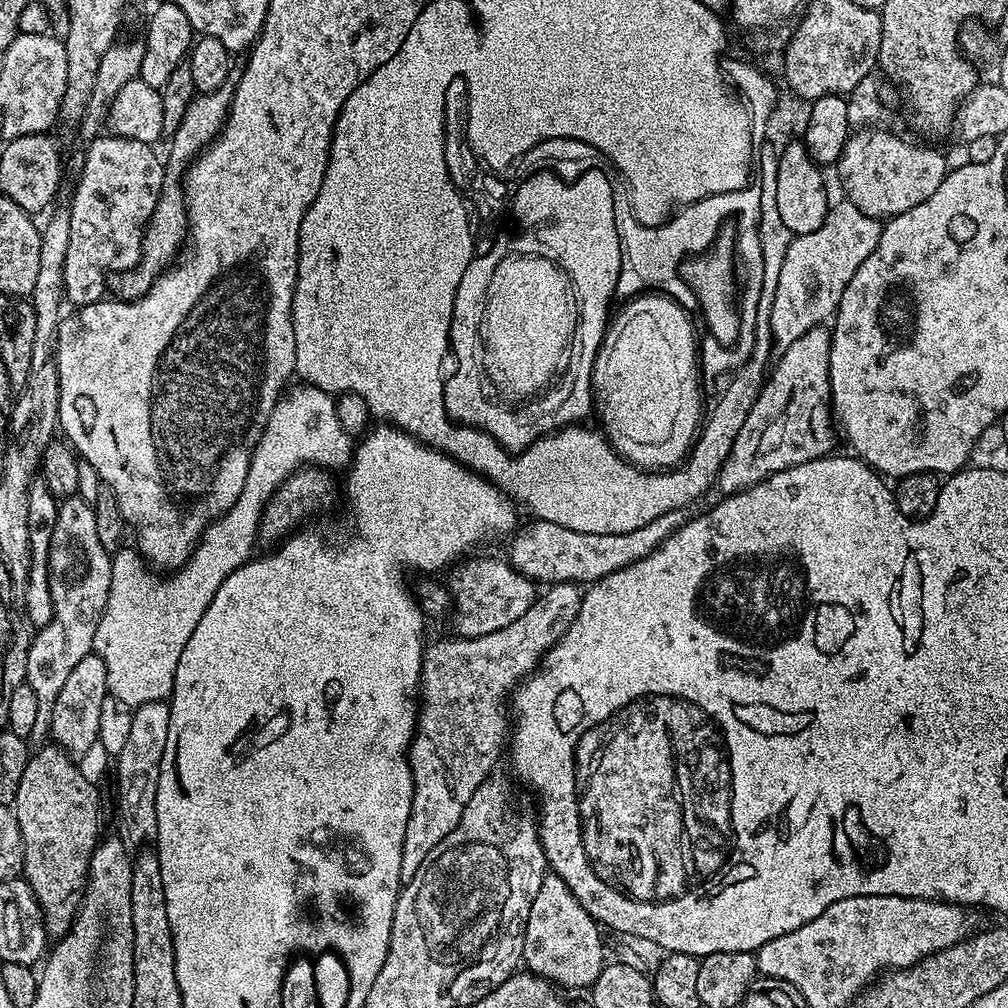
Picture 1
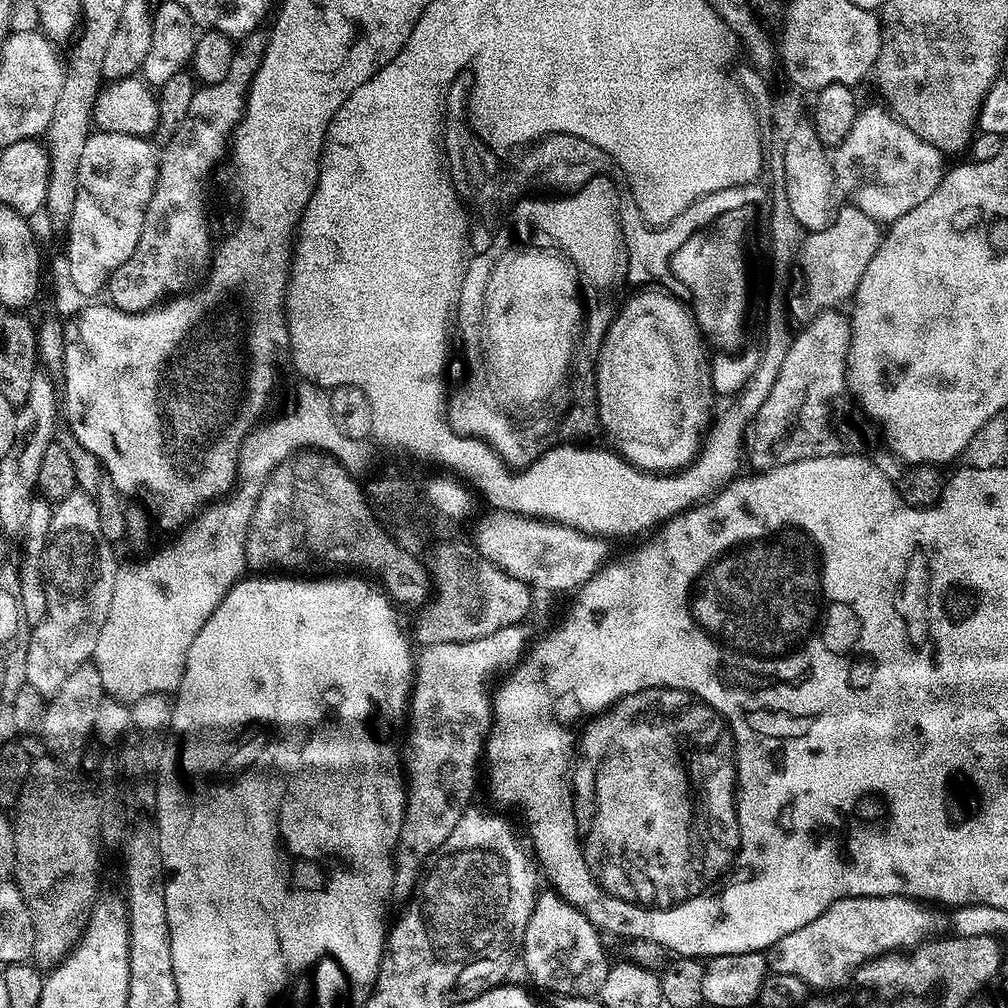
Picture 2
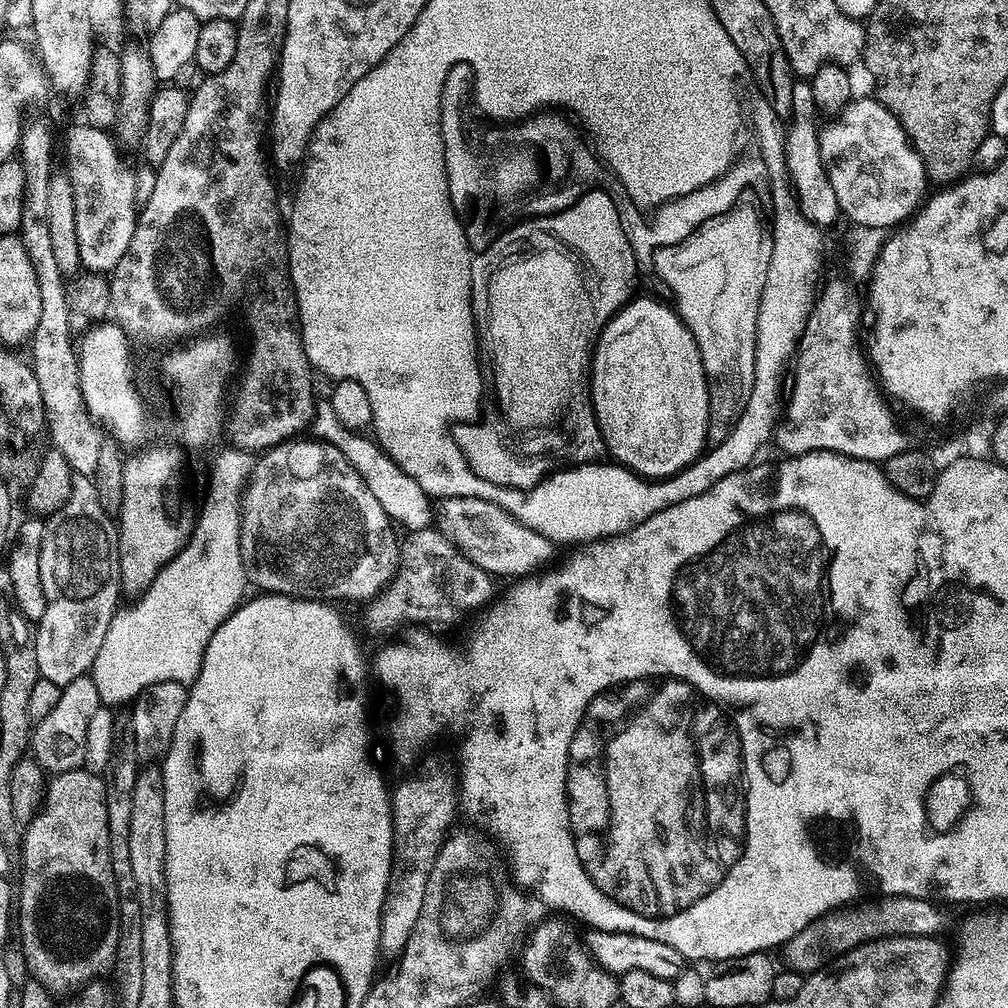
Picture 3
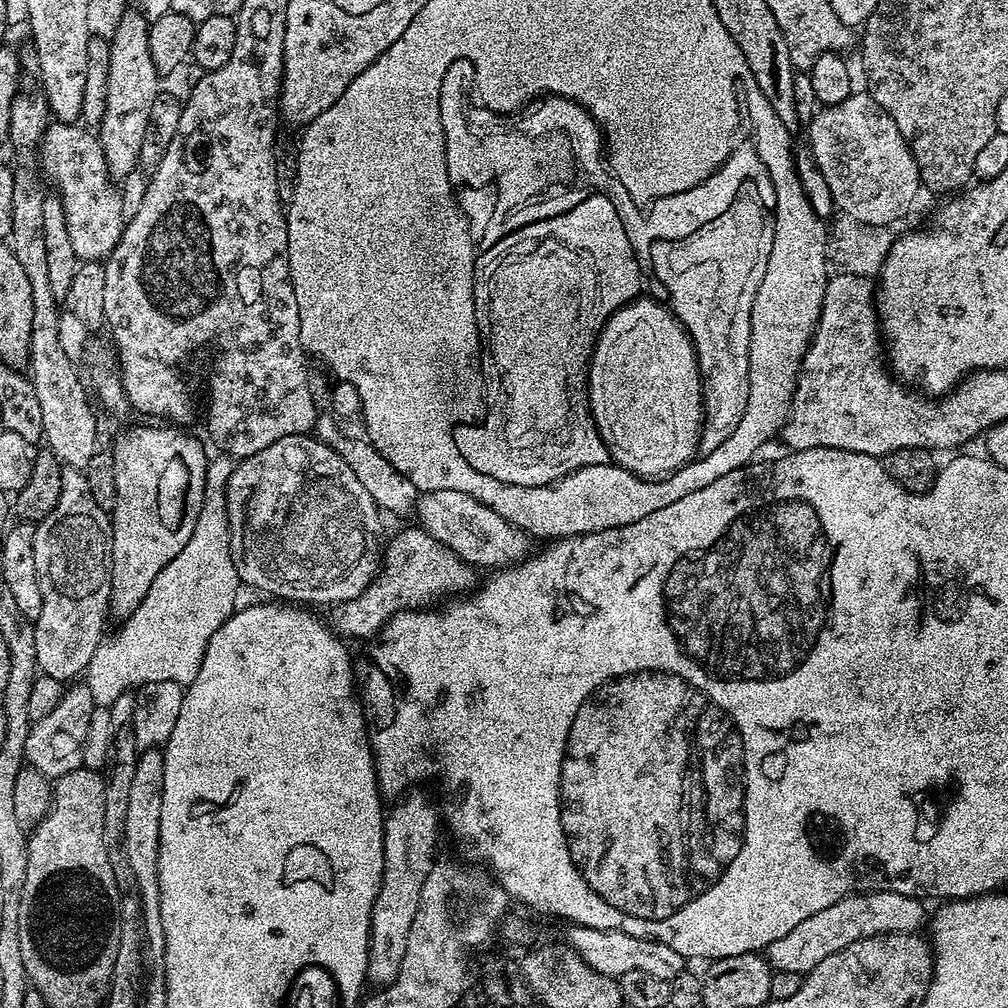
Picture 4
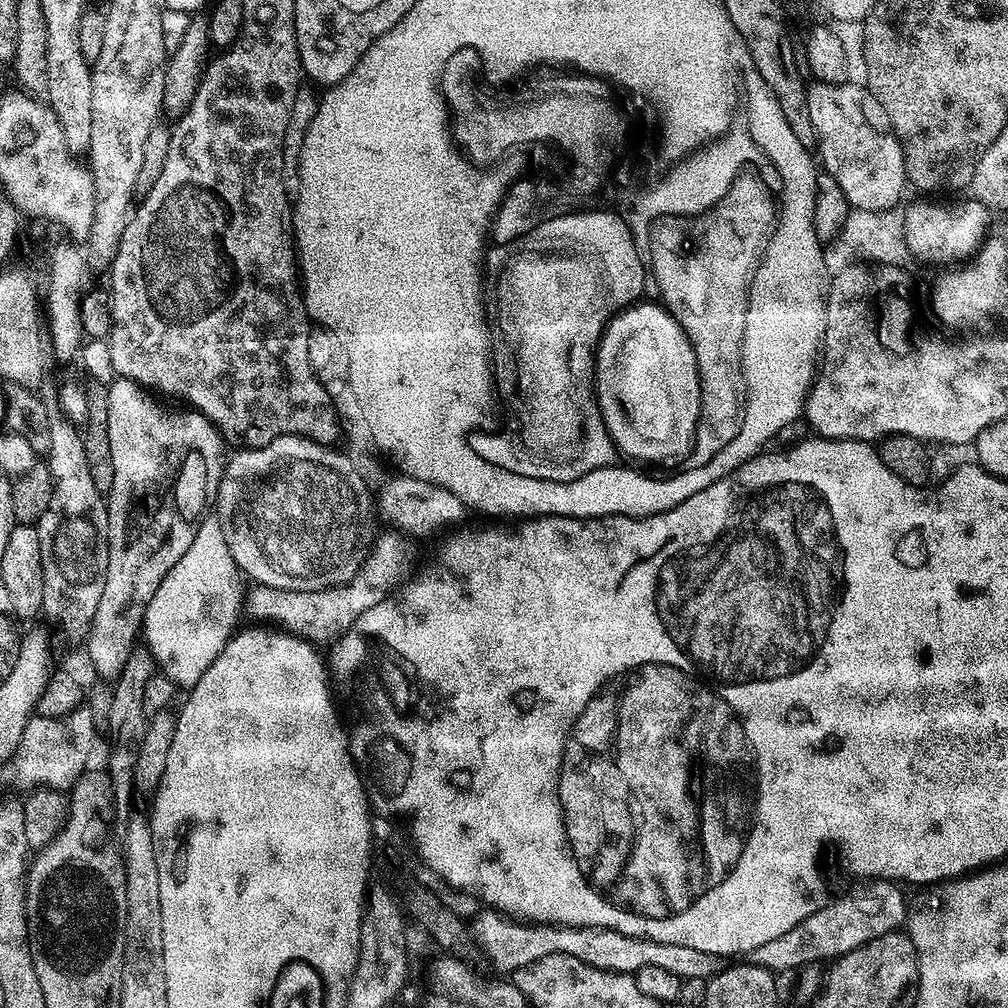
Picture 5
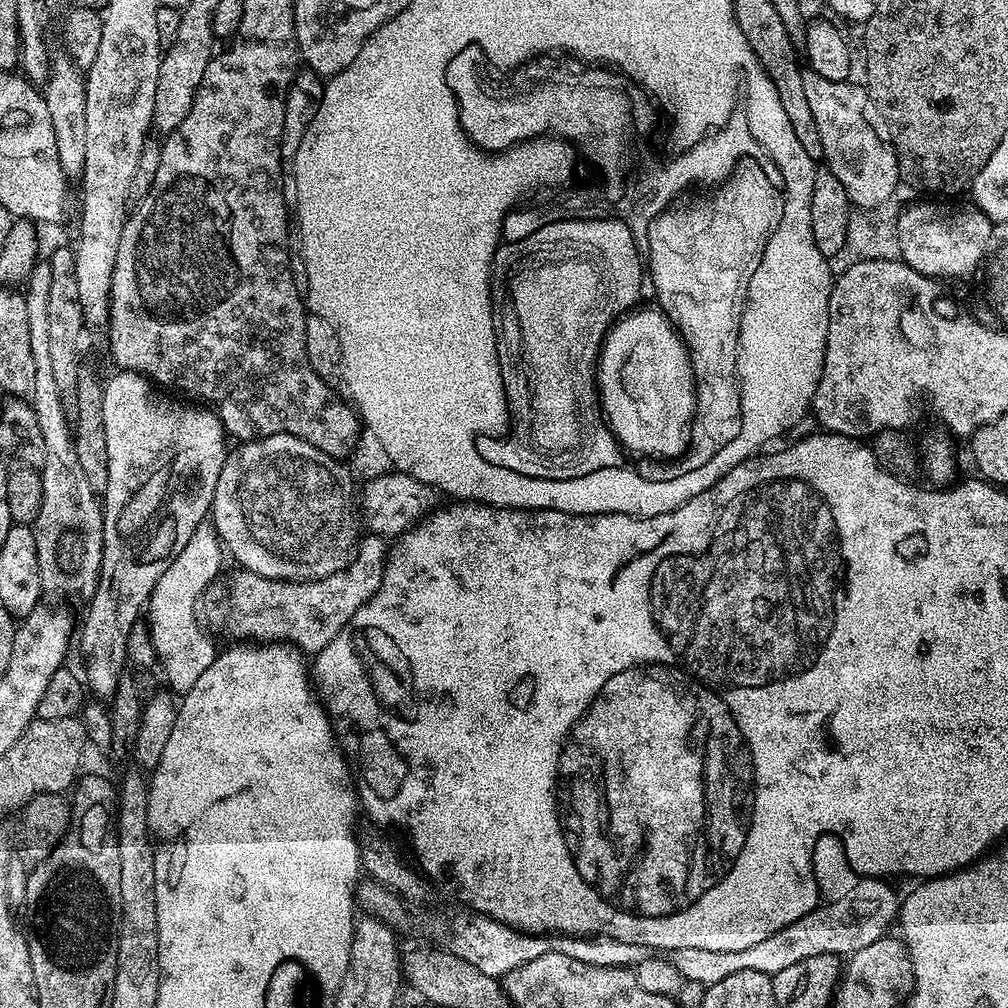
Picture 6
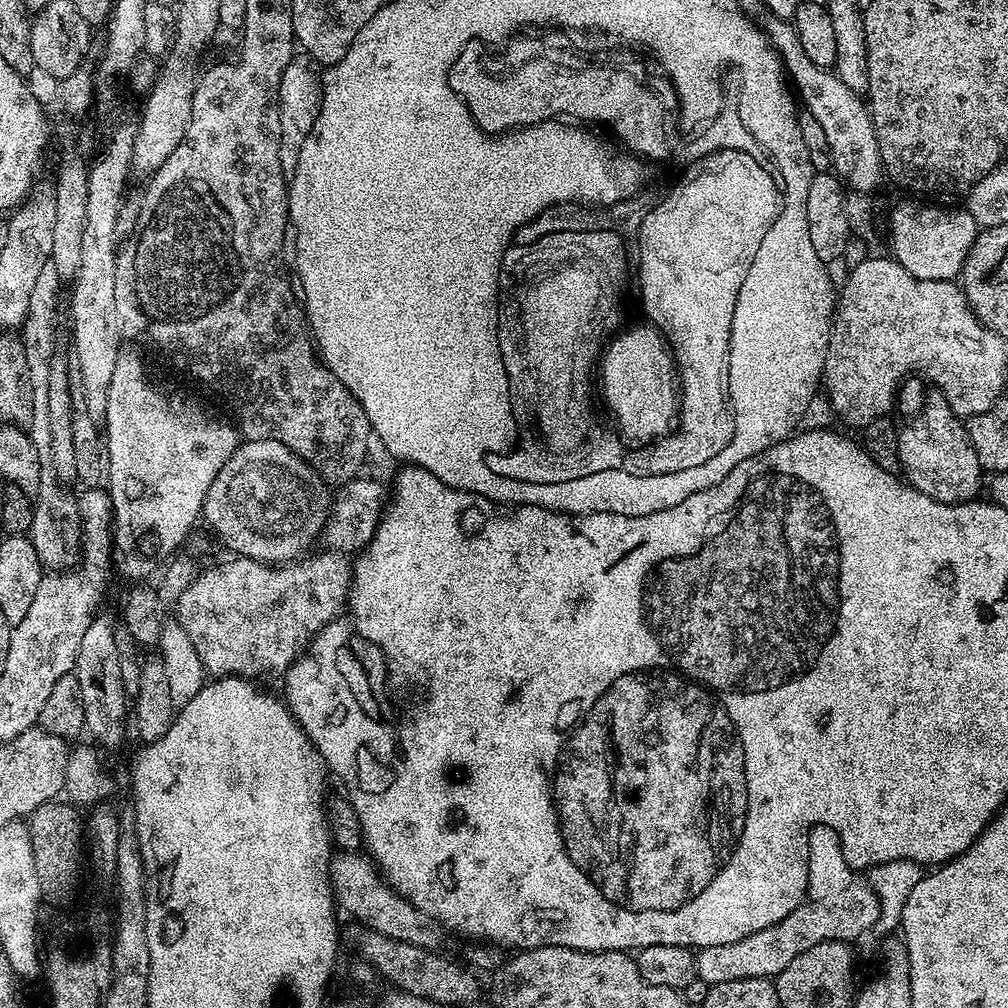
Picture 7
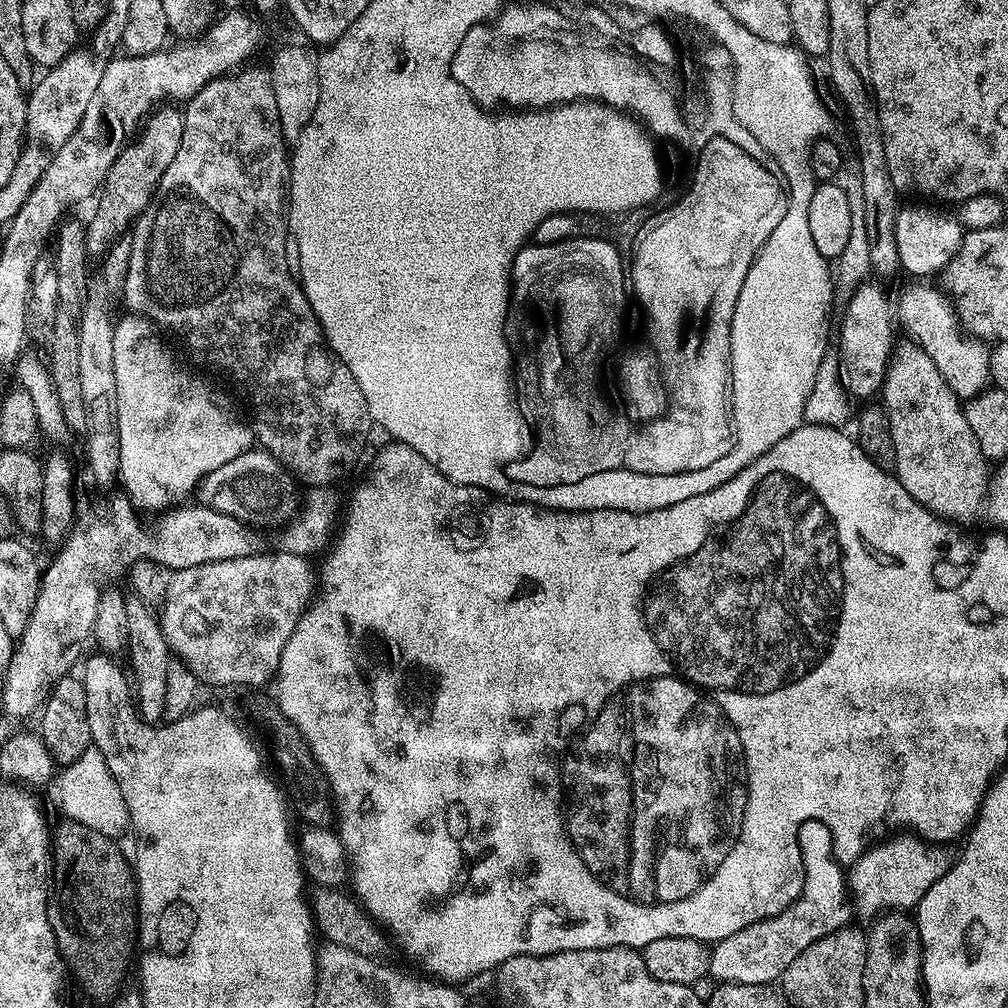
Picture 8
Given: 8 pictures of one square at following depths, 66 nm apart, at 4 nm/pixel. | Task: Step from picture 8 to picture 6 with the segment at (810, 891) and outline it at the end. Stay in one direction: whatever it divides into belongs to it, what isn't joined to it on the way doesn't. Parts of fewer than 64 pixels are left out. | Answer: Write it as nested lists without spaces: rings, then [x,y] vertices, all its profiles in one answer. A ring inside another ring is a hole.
[[[825,834],[818,838],[818,842],[812,851],[812,866],[816,869],[816,885],[820,888],[821,897],[828,896],[832,901],[821,903],[810,914],[798,918],[790,926],[778,930],[778,934],[770,934],[758,946],[749,946],[746,950],[694,950],[693,948],[671,949],[670,959],[674,966],[683,974],[685,980],[702,982],[704,985],[722,982],[722,978],[728,978],[730,974],[736,974],[738,970],[758,970],[767,976],[776,976],[786,966],[794,966],[794,962],[802,962],[806,958],[814,958],[818,954],[830,954],[841,958],[847,957],[853,952],[862,950],[862,946],[870,946],[870,942],[878,942],[889,931],[888,928],[898,920],[898,896],[891,888],[889,881],[884,878],[861,878],[854,869],[848,865],[848,859],[844,853],[844,847],[838,837]]]

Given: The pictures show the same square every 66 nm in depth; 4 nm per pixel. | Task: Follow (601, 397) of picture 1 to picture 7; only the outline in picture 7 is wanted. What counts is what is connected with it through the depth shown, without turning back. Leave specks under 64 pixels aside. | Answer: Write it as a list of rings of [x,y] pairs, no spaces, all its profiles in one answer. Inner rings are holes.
[[[632,326],[628,329],[621,331],[608,345],[603,353],[600,362],[600,376],[602,372],[602,384],[600,380],[600,386],[604,388],[604,396],[606,398],[605,405],[609,408],[611,415],[614,417],[615,423],[618,425],[619,431],[627,438],[636,440],[634,442],[651,442],[655,439],[660,439],[661,436],[667,435],[674,426],[675,420],[679,413],[679,385],[678,385],[678,373],[675,367],[675,360],[672,357],[671,349],[664,341],[664,337],[660,335],[657,330],[652,326]]]

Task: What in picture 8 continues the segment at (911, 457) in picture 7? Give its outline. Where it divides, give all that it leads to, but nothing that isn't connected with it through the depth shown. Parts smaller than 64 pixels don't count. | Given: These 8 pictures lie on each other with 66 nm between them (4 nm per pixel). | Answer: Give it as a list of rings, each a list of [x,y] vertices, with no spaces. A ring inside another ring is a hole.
[[[907,343],[893,351],[882,389],[882,404],[890,418],[890,438],[894,438],[894,475],[906,486],[910,498],[949,522],[968,520],[979,512],[981,515],[988,498],[990,462],[982,454],[978,438],[974,438],[974,430],[970,430],[970,422],[966,422],[962,402],[954,390],[950,390],[938,366],[934,366],[934,358],[923,352],[918,344]]]

